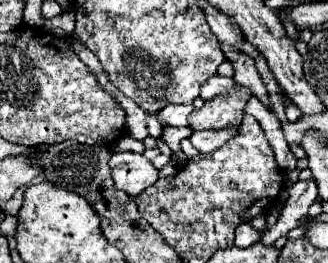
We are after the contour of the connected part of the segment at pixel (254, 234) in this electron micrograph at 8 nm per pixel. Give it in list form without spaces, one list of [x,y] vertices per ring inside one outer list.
[[[242,223],[242,225],[236,229],[236,247],[248,247],[248,245],[260,241],[260,237],[262,237],[262,235],[260,235],[252,225]]]

